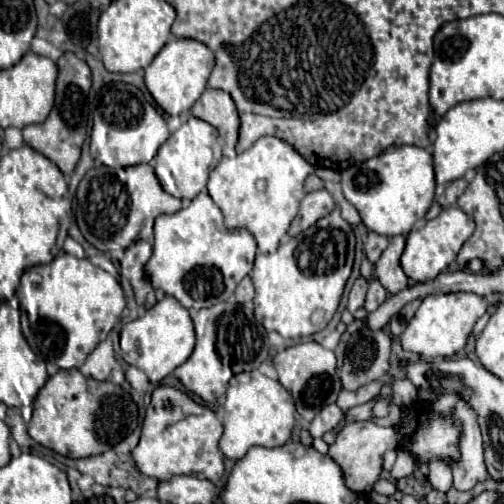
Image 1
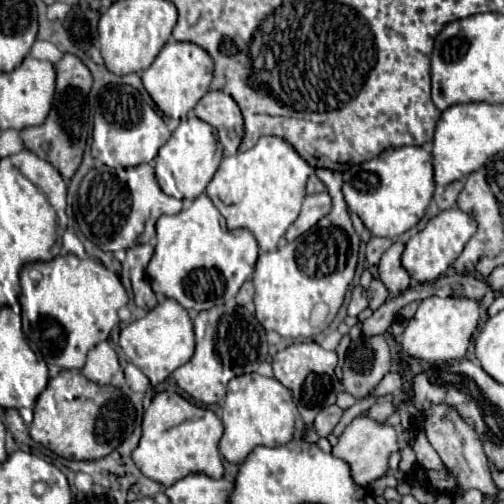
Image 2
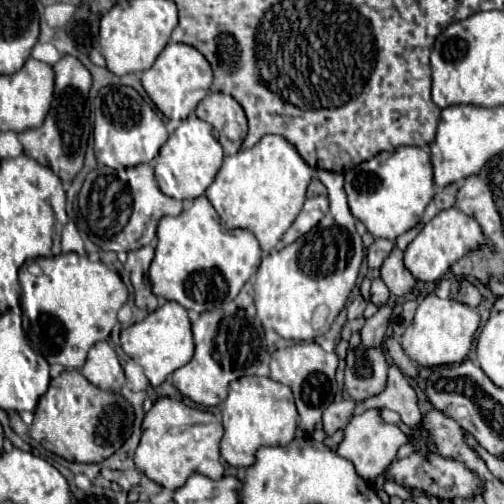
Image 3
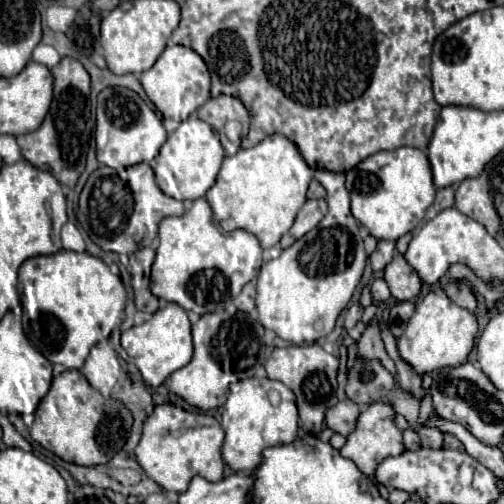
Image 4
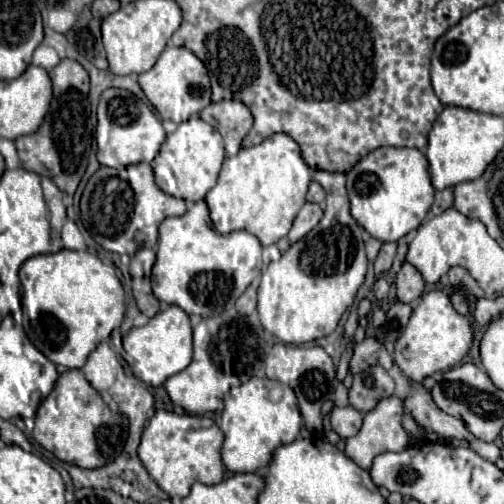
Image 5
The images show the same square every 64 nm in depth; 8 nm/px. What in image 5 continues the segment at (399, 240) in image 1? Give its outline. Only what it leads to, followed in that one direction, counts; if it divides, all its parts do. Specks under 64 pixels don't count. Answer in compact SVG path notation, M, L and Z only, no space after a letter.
M408 262L402 264L402 268L396 272L396 298L400 302L414 302L424 292L424 278L422 274Z

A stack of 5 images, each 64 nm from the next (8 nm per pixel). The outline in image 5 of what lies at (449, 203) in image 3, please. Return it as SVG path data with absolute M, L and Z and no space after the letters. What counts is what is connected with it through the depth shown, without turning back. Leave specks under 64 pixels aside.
M446 188L446 190L438 190L436 192L436 200L432 204L432 212L434 214L442 214L444 210L448 210L454 202L454 196L452 196L452 188Z

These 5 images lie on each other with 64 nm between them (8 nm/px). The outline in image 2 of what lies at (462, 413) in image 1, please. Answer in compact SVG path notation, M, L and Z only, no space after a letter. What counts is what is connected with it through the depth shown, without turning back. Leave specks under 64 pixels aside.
M432 404L430 410L424 412L422 426L424 426L424 432L428 436L428 442L434 446L434 450L438 452L442 462L456 476L456 486L460 488L460 492L464 492L464 488L478 488L482 494L496 496L498 490L492 482L490 468L488 468L488 458L484 454L480 436L472 428L472 424L468 424L460 416L460 412L456 412L456 408L448 406L448 404Z

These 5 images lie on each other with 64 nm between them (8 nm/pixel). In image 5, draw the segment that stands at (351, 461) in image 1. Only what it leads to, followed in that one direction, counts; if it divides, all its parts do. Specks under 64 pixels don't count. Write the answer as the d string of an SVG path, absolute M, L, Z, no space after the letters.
M400 398L380 400L380 404L376 404L376 408L372 408L372 412L364 414L364 422L362 422L360 432L346 440L344 454L348 458L352 458L360 468L370 470L372 468L372 460L378 454L402 452L404 448L408 448L410 446L410 438L408 438L408 432L402 428L402 422L400 422L402 414L404 414L404 400L400 400Z

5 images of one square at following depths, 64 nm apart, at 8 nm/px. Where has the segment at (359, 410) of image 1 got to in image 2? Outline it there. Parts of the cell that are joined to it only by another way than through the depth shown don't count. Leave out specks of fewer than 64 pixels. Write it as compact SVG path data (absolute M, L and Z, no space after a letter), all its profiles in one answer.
M378 396L376 402L364 412L364 416L374 418L376 422L384 422L390 414L394 412L394 404L392 404L392 396Z

